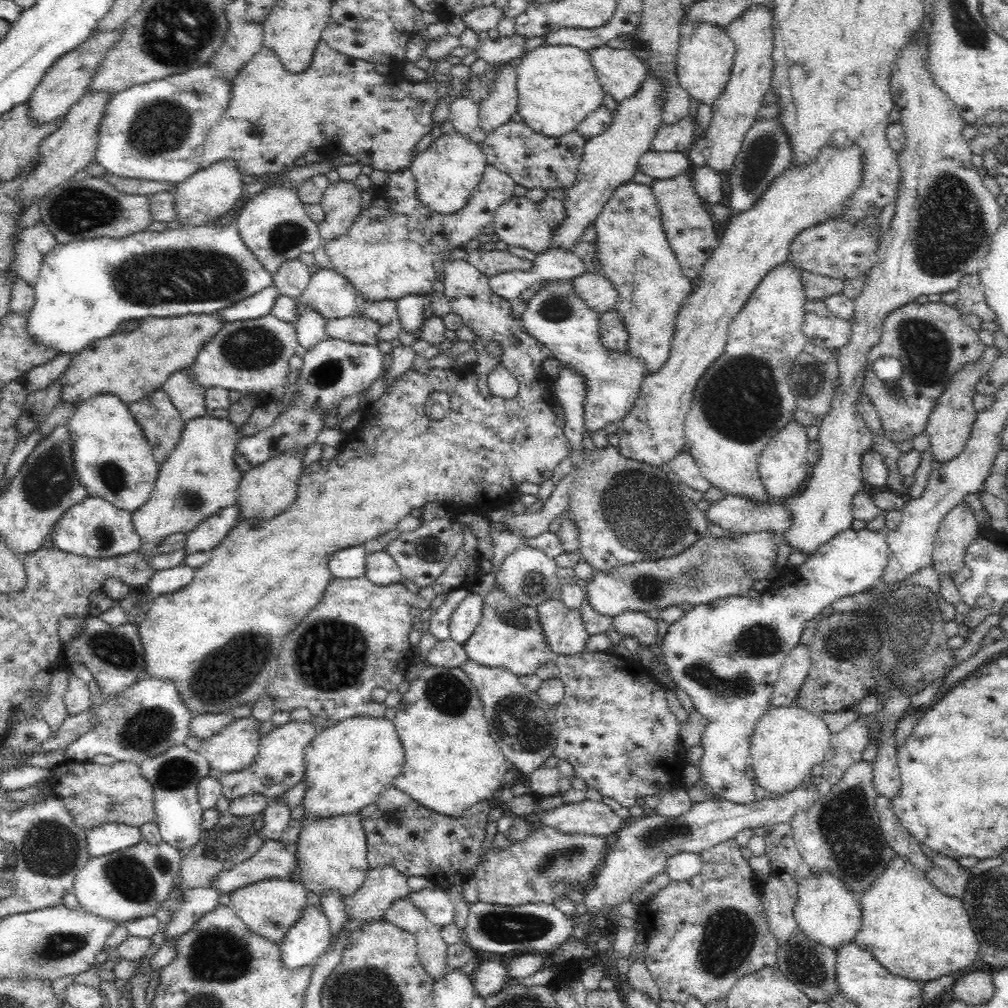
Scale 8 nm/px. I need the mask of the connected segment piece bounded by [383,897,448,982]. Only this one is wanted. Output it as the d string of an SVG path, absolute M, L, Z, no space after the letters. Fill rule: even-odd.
M410 898L396 900L386 910L383 919L415 936L419 962L434 982L448 973L446 971L448 946L442 939L440 928L431 924Z

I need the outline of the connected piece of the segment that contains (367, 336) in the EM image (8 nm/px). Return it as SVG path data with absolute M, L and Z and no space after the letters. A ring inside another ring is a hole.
M367 316L332 318L326 321L325 336L352 344L376 345L380 327L377 322Z

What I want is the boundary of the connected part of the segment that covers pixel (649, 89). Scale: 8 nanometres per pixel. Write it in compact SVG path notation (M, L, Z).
M647 68L640 88L618 103L610 128L600 136L587 139L576 178L572 186L564 190L564 200L561 202L564 204L565 217L555 229L551 229L550 247L572 251L574 244L583 240L586 226L593 225L594 220L602 214L614 190L634 178L640 156L648 152L651 140L663 126L660 92L664 85L652 72L651 68Z

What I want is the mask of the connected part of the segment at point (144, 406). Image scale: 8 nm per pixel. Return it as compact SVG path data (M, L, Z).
M161 388L127 406L144 433L156 463L162 465L178 445L186 422Z

